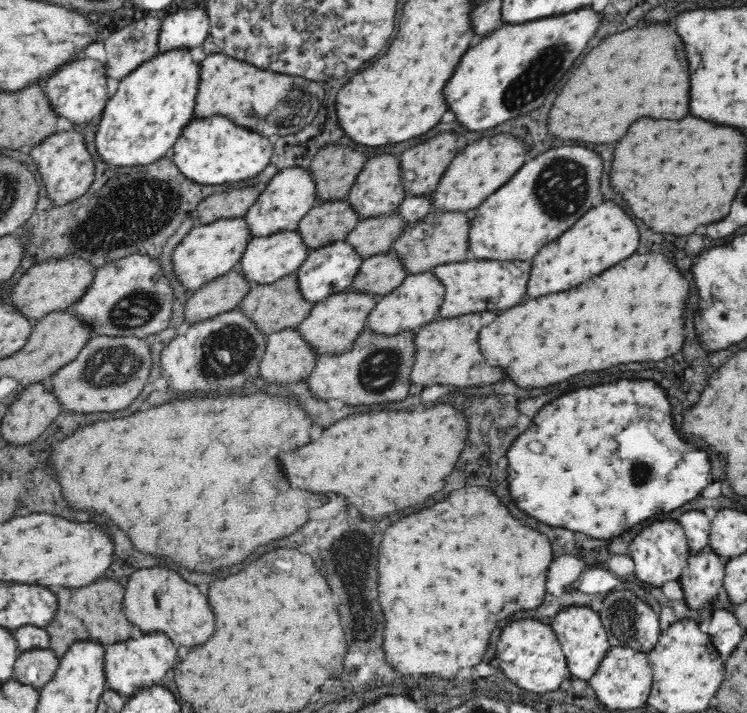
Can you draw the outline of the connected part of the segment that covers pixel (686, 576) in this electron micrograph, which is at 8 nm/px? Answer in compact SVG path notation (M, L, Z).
M712 549L692 552L678 578L689 608L698 610L712 602L722 588L724 574L725 560Z

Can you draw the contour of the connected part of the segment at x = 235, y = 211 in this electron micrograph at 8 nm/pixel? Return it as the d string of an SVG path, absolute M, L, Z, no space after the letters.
M255 186L232 188L222 194L212 194L200 202L196 216L199 224L205 225L222 218L243 218L247 210L258 200L260 191Z

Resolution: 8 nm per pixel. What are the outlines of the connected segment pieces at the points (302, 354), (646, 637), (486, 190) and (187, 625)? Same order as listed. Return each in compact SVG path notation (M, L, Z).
M295 327L267 335L260 376L268 382L299 383L311 376L318 354Z
M620 590L620 592L606 593L601 597L586 596L582 592L572 592L568 596L568 604L574 604L574 606L586 606L594 608L600 618L602 618L605 631L608 635L608 640L611 646L629 646L636 650L642 650L642 652L648 652L652 650L652 647L656 644L659 634L661 633L659 614L656 613L657 606L648 600L648 604L644 604L640 598L634 596L634 592L630 590Z
M510 134L486 136L470 146L464 152L458 152L457 157L447 166L438 186L430 194L433 200L432 208L436 210L474 210L478 208L492 192L504 186L524 164L528 152L528 144Z
M162 566L142 568L130 576L124 596L124 612L127 619L143 633L165 632L182 646L202 644L214 634L214 612L210 610L206 596L186 582L178 572Z

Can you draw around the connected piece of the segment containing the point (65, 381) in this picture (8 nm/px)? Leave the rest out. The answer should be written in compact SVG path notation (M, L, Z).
M98 335L86 343L80 354L66 366L59 368L50 377L53 386L53 395L61 403L62 410L73 410L74 412L114 412L120 408L127 408L140 396L142 388L145 388L153 369L153 358L150 345L145 338L136 336L108 336Z

